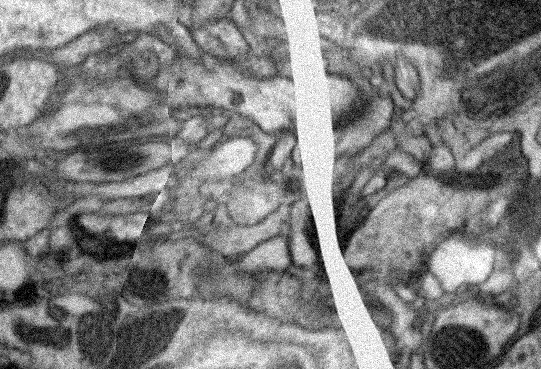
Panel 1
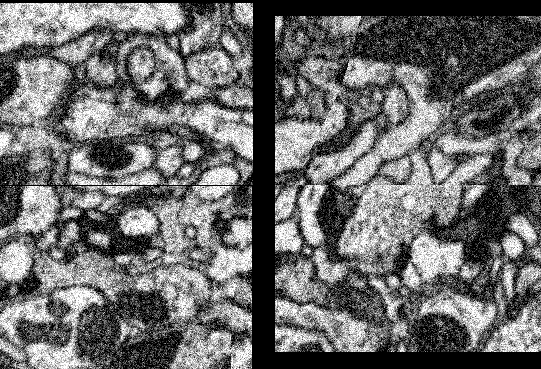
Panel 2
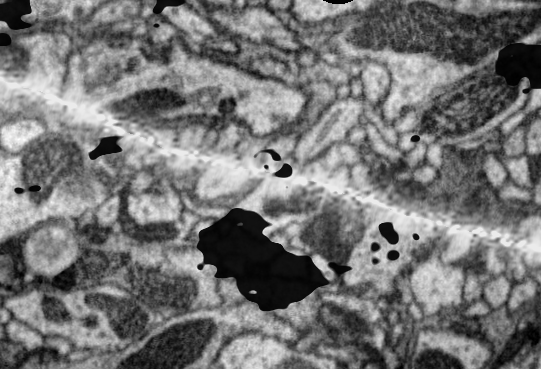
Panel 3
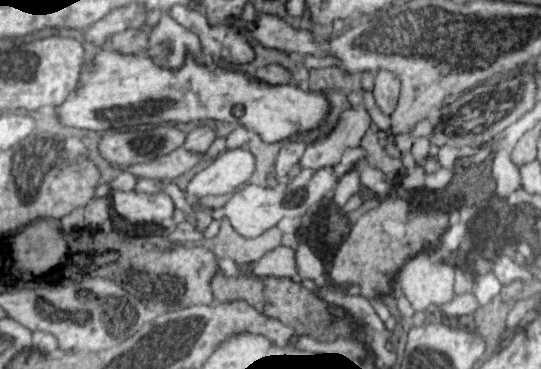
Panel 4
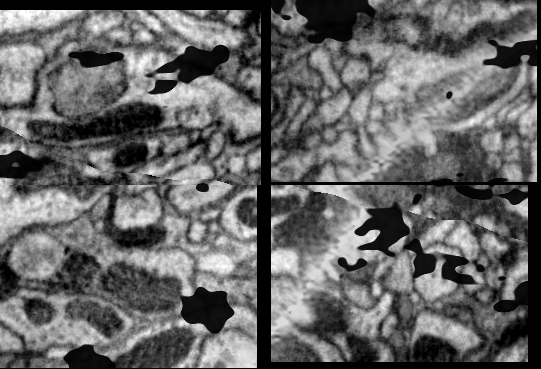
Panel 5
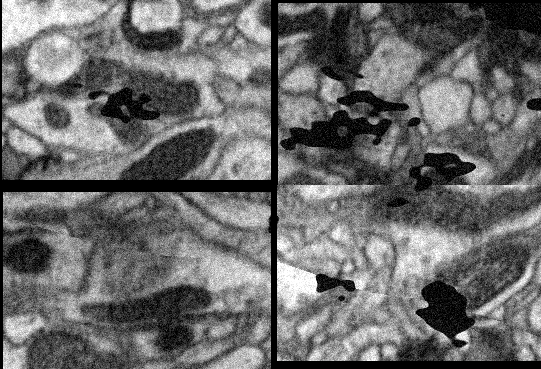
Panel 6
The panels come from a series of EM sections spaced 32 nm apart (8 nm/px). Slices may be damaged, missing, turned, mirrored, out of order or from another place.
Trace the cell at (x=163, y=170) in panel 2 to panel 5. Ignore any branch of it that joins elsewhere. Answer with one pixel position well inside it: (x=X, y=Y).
(x=180, y=141)

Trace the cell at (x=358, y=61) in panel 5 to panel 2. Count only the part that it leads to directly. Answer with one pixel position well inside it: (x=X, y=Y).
(x=396, y=104)

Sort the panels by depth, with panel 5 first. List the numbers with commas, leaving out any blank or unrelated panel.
5, 6, 3, 4, 1, 2

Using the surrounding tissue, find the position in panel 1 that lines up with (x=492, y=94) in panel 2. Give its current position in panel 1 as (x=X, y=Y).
(x=502, y=75)

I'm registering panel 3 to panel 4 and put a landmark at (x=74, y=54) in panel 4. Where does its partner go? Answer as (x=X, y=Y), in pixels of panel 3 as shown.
(x=63, y=51)

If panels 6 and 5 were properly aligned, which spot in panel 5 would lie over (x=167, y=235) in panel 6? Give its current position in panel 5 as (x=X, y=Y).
(x=142, y=58)

